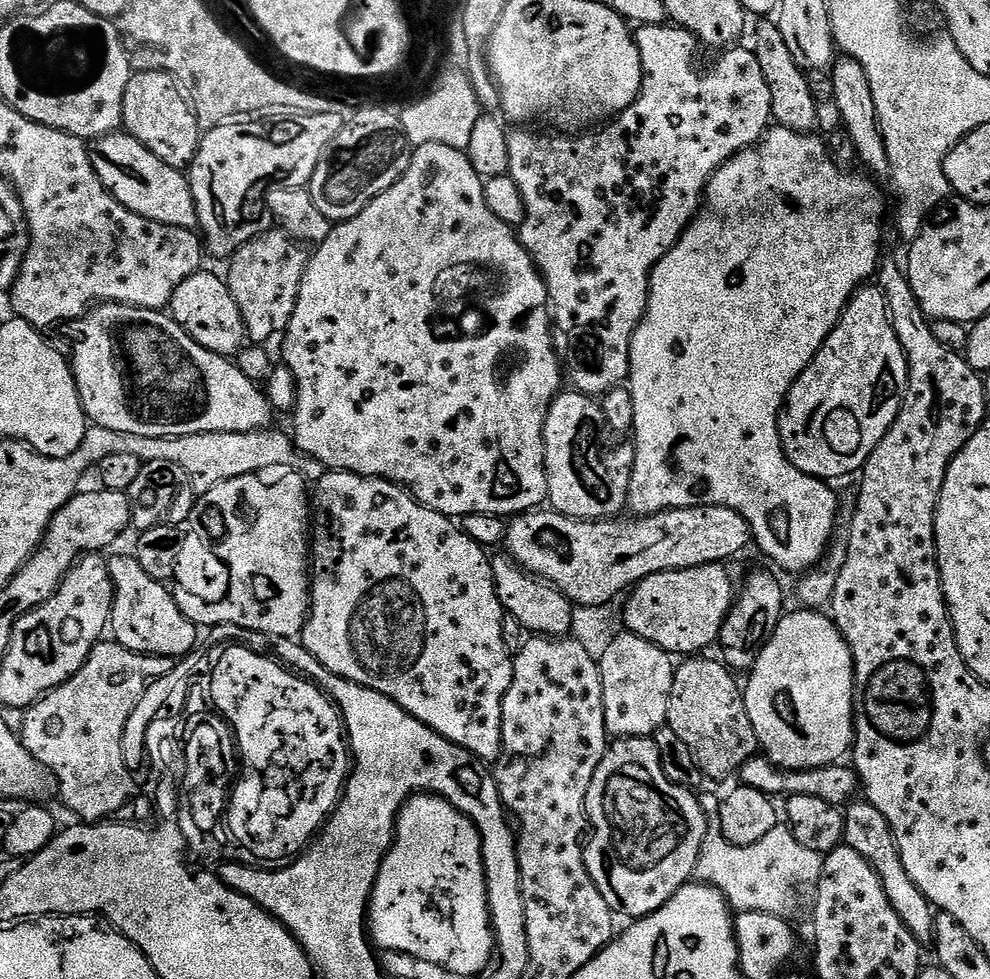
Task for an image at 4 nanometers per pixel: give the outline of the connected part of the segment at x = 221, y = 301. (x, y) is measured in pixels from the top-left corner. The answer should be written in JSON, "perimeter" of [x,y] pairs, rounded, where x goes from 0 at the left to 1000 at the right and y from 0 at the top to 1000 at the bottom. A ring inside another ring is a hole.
{"perimeter":[[[198,278],[188,284],[188,288],[180,292],[180,296],[176,296],[172,322],[186,334],[192,345],[196,345],[196,349],[208,353],[208,358],[216,362],[234,366],[247,354],[248,340],[240,308],[236,308],[236,300],[232,300],[229,289],[223,283],[221,286],[214,278]]]}

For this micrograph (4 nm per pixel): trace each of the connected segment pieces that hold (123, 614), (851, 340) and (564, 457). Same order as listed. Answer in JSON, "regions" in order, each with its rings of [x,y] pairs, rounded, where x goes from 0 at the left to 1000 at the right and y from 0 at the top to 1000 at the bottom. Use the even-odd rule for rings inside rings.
{"regions":[[[[136,567],[112,569],[109,572],[109,581],[113,587],[113,600],[115,608],[113,611],[113,631],[111,634],[111,646],[114,646],[116,657],[127,660],[127,664],[135,664],[139,668],[148,670],[173,670],[183,672],[198,658],[199,638],[195,637],[186,628],[185,620],[169,605],[163,593],[152,590],[147,582],[137,573]]],[[[870,292],[870,294],[857,305],[857,311],[853,315],[853,320],[848,322],[848,328],[842,333],[842,337],[834,345],[834,349],[830,349],[830,353],[826,358],[826,362],[818,370],[818,374],[814,374],[814,378],[804,389],[796,404],[792,408],[792,415],[788,419],[788,455],[792,457],[792,463],[797,472],[803,478],[810,480],[819,486],[825,486],[826,489],[833,492],[841,492],[847,486],[857,486],[868,483],[872,479],[873,473],[879,468],[879,464],[887,456],[887,451],[891,451],[891,447],[899,439],[899,435],[903,431],[903,427],[907,427],[909,416],[913,410],[913,399],[917,393],[917,367],[911,358],[911,349],[907,349],[907,345],[903,341],[903,333],[901,326],[897,320],[895,313],[895,304],[891,301],[888,293]]],[[[585,398],[567,399],[562,410],[556,415],[549,432],[549,479],[554,489],[553,514],[557,522],[567,523],[569,527],[575,527],[577,531],[603,532],[625,528],[634,514],[636,488],[642,467],[641,457],[634,451],[626,451],[623,458],[618,458],[615,462],[590,462],[590,449],[586,445],[600,444],[602,429],[604,433],[604,413],[597,408],[601,409],[597,403]]]]}

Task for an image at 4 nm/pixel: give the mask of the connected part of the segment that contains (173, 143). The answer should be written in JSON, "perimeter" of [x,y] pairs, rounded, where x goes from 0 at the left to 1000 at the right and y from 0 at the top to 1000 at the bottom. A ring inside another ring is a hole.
{"perimeter":[[[168,74],[134,76],[123,100],[123,131],[130,139],[143,145],[152,157],[164,161],[164,165],[172,170],[186,174],[193,169],[202,151],[204,132],[191,99],[185,98],[181,89],[183,87]]]}

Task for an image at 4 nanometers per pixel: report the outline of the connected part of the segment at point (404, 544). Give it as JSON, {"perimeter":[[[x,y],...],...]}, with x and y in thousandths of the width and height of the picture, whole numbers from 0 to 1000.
{"perimeter":[[[338,480],[328,481],[324,490],[318,491],[317,506],[313,511],[314,518],[317,520],[317,534],[313,539],[313,624],[311,627],[311,636],[308,637],[305,647],[305,657],[307,663],[325,680],[329,680],[337,688],[341,688],[347,695],[357,695],[360,699],[365,699],[368,703],[377,703],[379,707],[385,707],[387,711],[393,711],[397,717],[406,721],[416,731],[422,733],[426,739],[437,744],[442,750],[446,750],[452,756],[455,756],[467,762],[472,768],[477,769],[483,776],[490,778],[500,778],[505,772],[505,765],[509,762],[509,714],[517,700],[517,675],[518,667],[511,664],[509,655],[509,630],[511,628],[509,620],[505,618],[505,612],[501,606],[501,596],[497,585],[497,573],[494,565],[483,554],[479,554],[469,544],[468,538],[458,528],[447,527],[438,521],[434,521],[430,516],[424,515],[417,509],[405,495],[397,494],[394,490],[385,490],[379,486],[363,486],[357,482],[340,482]]]}

